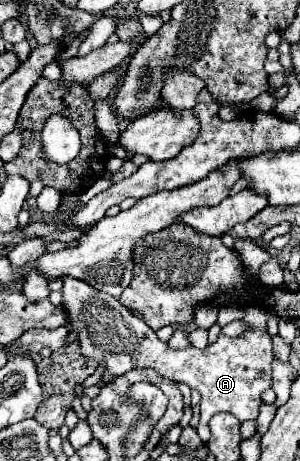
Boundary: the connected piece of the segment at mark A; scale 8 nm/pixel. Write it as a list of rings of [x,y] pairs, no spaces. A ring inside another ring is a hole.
[[[64,276],[62,282],[62,306],[68,316],[68,330],[72,334],[76,332],[80,356],[104,364],[104,382],[134,368],[154,368],[158,374],[168,376],[174,382],[186,382],[192,390],[202,394],[198,436],[204,442],[210,440],[208,422],[218,412],[228,412],[240,422],[254,420],[258,416],[258,406],[262,402],[260,394],[272,384],[272,338],[267,332],[266,309],[263,306],[249,305],[245,308],[253,311],[253,318],[248,318],[248,324],[257,326],[258,323],[258,328],[252,327],[252,330],[246,330],[234,338],[220,334],[218,340],[206,348],[188,346],[184,350],[174,350],[162,342],[152,328],[146,328],[142,318],[124,308],[118,298],[106,292],[98,292],[86,282],[70,276]],[[259,318],[262,318],[262,325]]]

